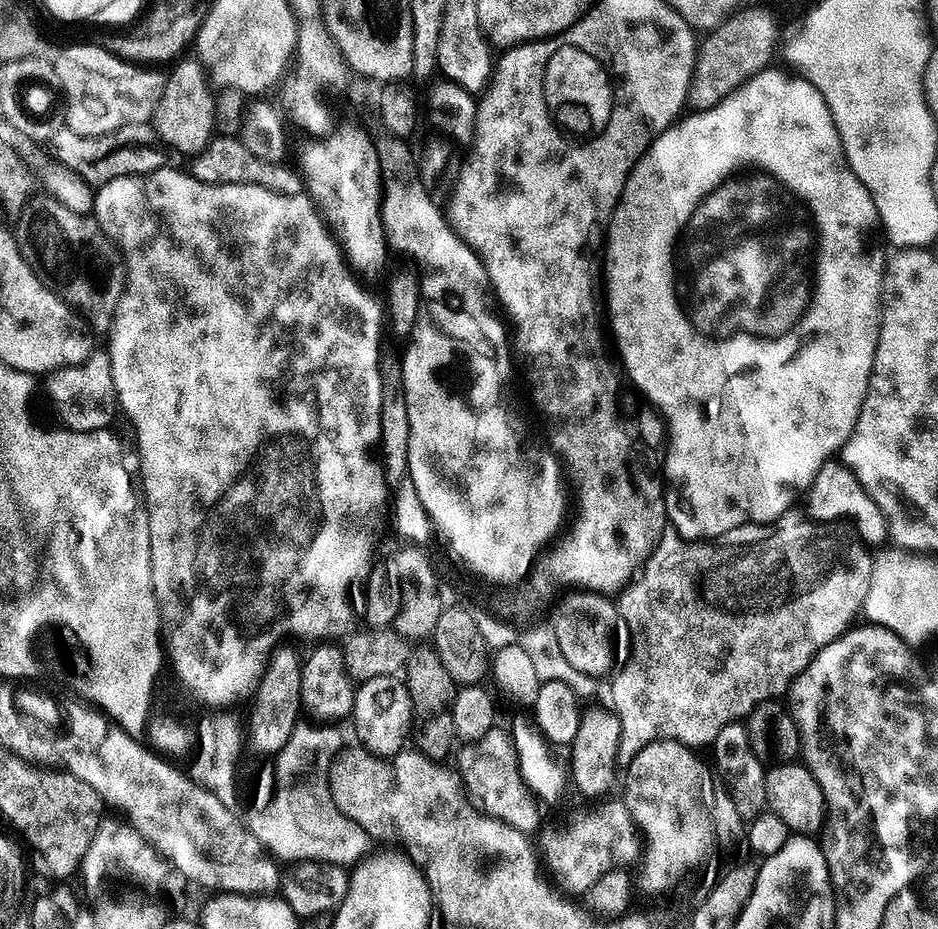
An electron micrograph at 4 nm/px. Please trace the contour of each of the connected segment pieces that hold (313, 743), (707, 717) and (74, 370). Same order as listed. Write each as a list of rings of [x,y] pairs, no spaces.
[[[316,722],[304,723],[297,723],[293,729],[296,740],[291,742],[292,748],[300,744],[300,768],[296,768],[296,772],[304,772],[308,780],[288,780],[288,788],[274,788],[280,794],[280,800],[274,800],[276,808],[284,808],[284,812],[280,812],[280,820],[276,820],[280,828],[272,828],[268,836],[260,837],[260,842],[273,857],[281,861],[295,861],[299,858],[315,860],[321,864],[355,866],[369,855],[370,837],[358,825],[350,822],[350,818],[343,816],[338,806],[334,806],[328,789],[328,768],[342,747],[340,732],[336,729],[339,727],[321,726]]]
[[[755,527],[735,528],[719,537],[720,544],[711,550],[697,550],[688,542],[661,542],[646,561],[646,568],[652,572],[641,571],[634,582],[619,593],[621,621],[625,625],[628,623],[632,640],[636,643],[636,653],[629,658],[628,665],[611,677],[610,704],[622,721],[618,757],[621,765],[629,764],[645,746],[656,740],[678,740],[689,746],[711,745],[718,738],[718,730],[722,730],[722,726],[747,717],[765,700],[776,700],[783,692],[785,695],[802,670],[806,670],[806,666],[820,653],[821,645],[816,644],[816,636],[812,633],[818,624],[808,620],[808,600],[800,600],[800,604],[792,604],[792,608],[780,608],[780,612],[772,612],[772,616],[748,616],[748,620],[732,620],[732,616],[708,612],[706,604],[699,604],[696,600],[690,574],[719,566],[726,555],[726,546],[754,540],[757,536]]]
[[[107,350],[93,351],[80,364],[75,364],[69,368],[58,368],[47,377],[48,380],[48,400],[52,403],[52,408],[56,411],[56,416],[61,420],[63,427],[70,432],[99,432],[109,427],[115,416],[118,416],[118,401],[116,398],[116,387],[114,386],[114,374],[110,366],[110,354]]]

